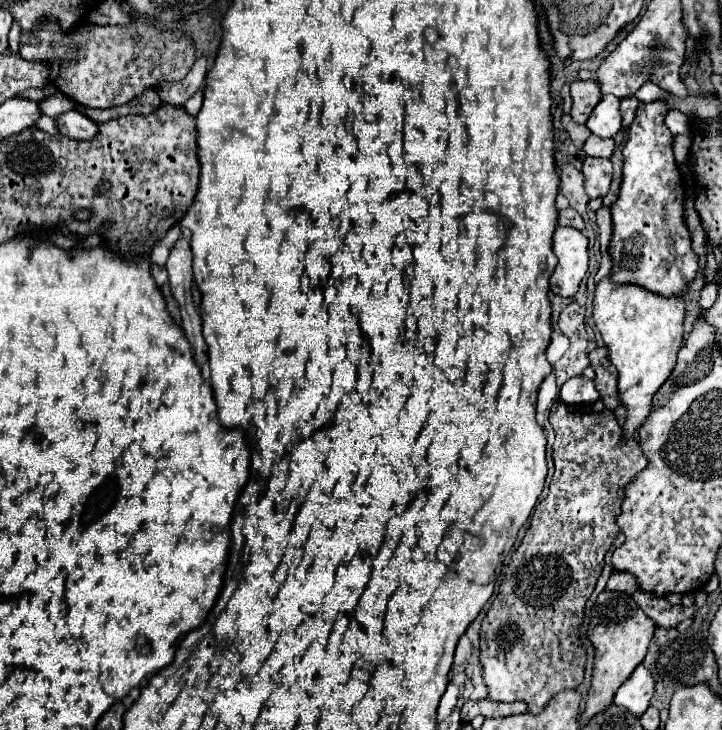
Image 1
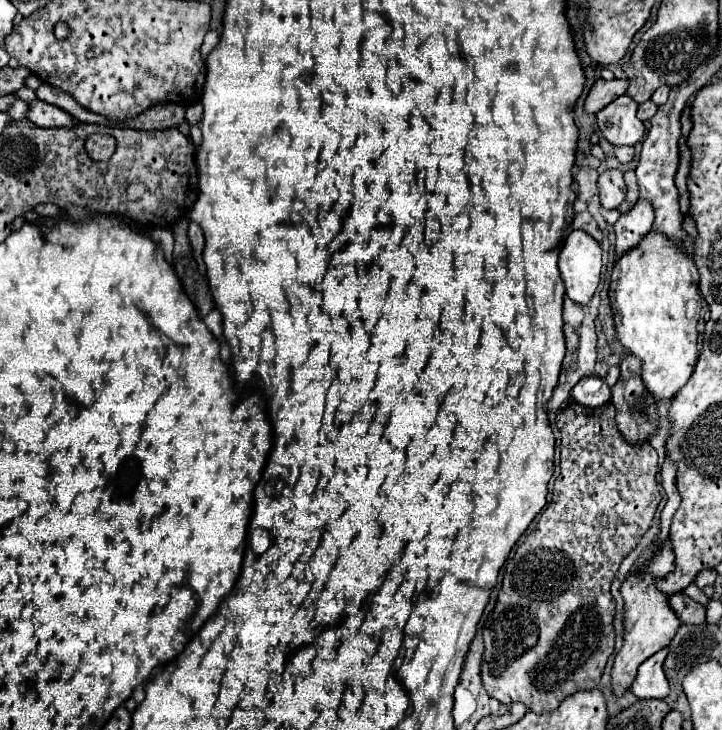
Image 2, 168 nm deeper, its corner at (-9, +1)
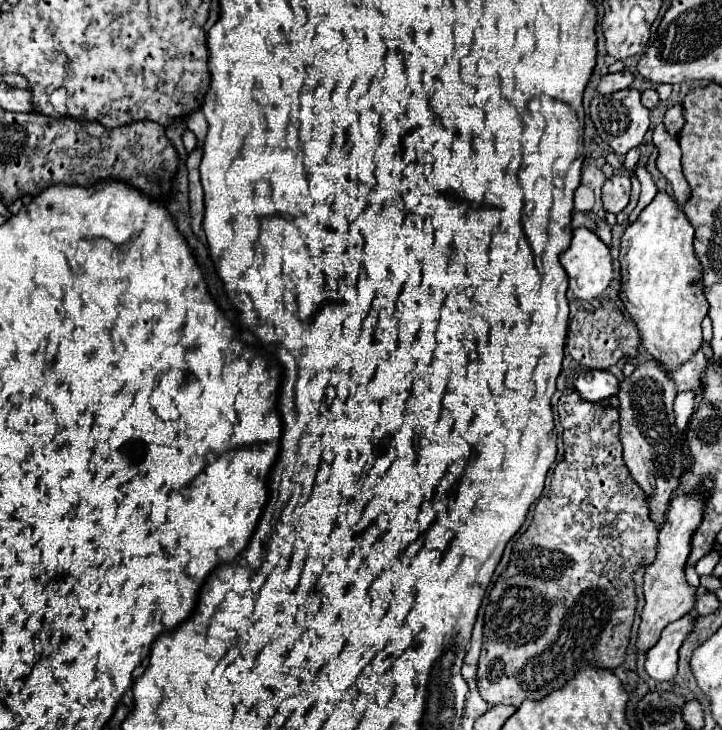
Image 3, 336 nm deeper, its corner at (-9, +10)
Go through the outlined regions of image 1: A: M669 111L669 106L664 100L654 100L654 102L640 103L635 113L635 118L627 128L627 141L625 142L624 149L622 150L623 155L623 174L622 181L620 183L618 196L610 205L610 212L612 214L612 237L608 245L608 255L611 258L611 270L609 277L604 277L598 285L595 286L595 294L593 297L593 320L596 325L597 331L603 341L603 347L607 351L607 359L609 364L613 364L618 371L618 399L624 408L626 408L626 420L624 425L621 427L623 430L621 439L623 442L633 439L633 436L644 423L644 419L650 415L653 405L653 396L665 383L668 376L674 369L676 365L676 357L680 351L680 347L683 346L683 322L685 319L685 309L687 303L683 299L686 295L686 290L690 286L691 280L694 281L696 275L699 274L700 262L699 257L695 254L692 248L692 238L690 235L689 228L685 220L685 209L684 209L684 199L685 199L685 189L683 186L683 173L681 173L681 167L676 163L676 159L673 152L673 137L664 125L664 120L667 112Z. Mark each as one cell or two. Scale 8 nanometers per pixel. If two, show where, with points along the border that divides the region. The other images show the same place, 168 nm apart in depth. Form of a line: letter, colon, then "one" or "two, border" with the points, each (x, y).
A: two, border (609, 277), (615, 283), (638, 285), (648, 291), (668, 298), (673, 296), (682, 297)

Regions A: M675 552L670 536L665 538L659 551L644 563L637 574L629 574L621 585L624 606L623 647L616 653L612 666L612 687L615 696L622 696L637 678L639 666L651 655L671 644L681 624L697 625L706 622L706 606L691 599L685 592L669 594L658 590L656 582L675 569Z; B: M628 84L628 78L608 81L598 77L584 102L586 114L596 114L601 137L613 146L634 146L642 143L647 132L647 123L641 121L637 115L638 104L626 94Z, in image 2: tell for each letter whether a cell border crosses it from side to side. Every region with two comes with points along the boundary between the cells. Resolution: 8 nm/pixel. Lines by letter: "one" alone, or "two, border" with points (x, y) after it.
A: two, border (670, 594), (667, 601), (682, 623)
B: two, border (625, 94), (617, 96), (595, 113)

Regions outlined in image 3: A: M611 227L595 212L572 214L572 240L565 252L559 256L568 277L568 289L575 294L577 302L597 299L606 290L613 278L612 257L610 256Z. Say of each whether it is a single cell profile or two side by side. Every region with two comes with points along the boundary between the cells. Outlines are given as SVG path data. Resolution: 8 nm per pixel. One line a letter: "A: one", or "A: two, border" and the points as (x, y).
A: two, border (572, 229), (575, 227), (586, 227), (609, 246)

